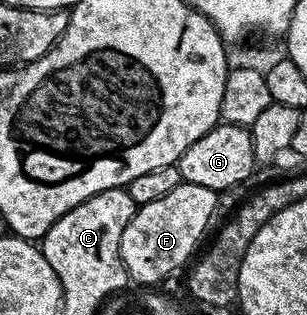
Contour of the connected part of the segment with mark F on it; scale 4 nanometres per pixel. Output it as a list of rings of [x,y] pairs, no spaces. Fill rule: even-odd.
[[[181,181],[179,188],[167,192],[167,196],[154,200],[152,204],[138,206],[127,228],[123,228],[123,240],[121,241],[121,259],[134,283],[142,282],[145,286],[154,285],[153,287],[156,287],[169,273],[181,270],[184,262],[188,263],[194,257],[195,251],[202,245],[201,237],[204,236],[209,221],[217,214],[217,195],[218,191],[203,188],[203,184]]]

